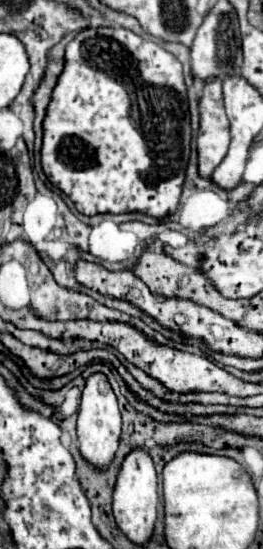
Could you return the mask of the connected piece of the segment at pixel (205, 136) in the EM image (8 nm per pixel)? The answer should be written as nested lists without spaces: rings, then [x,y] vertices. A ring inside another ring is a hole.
[[[219,77],[207,81],[203,97],[199,101],[199,113],[201,113],[201,129],[197,137],[199,175],[209,177],[215,171],[215,167],[223,161],[231,139]]]

